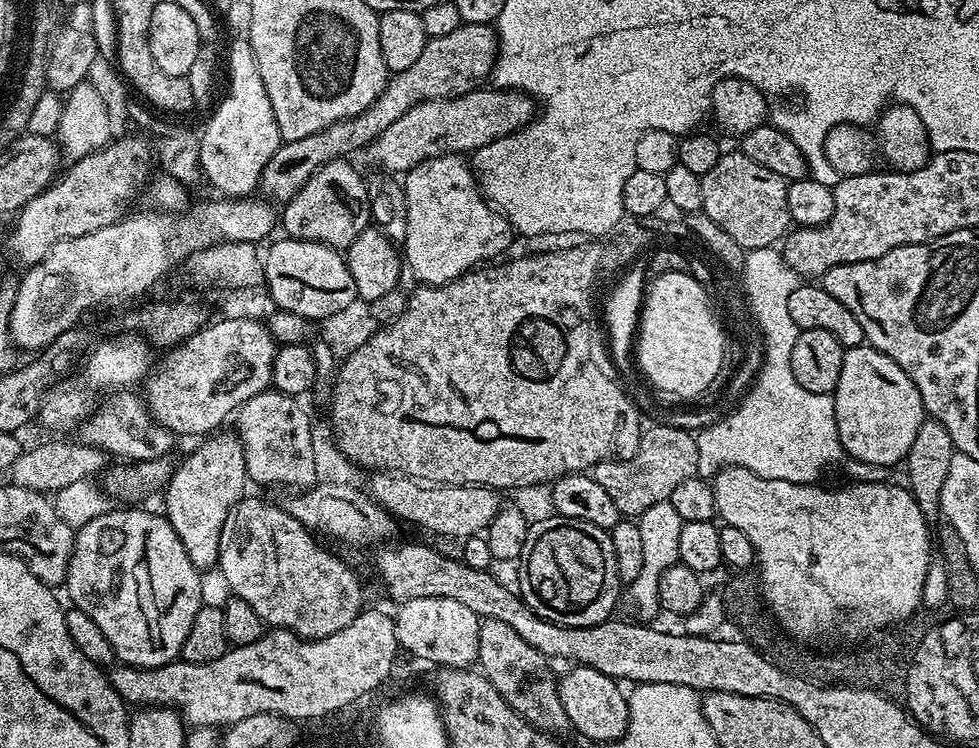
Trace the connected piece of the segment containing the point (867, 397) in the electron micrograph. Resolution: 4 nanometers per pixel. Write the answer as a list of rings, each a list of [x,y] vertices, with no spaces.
[[[861,346],[847,349],[842,362],[842,378],[838,378],[838,386],[834,393],[836,402],[836,425],[838,438],[846,446],[850,454],[856,452],[855,457],[861,461],[875,460],[878,466],[895,466],[903,461],[910,450],[910,442],[914,442],[914,434],[918,434],[918,426],[926,419],[924,403],[910,378],[886,354],[877,348]]]

